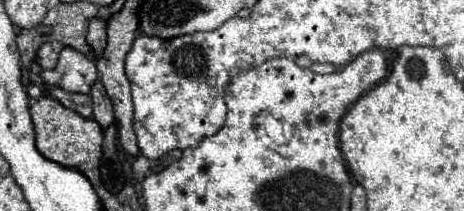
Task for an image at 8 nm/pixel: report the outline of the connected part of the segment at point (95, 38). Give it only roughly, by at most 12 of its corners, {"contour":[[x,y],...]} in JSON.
{"contour":[[92,20],[88,44],[100,58],[100,46],[106,42],[106,22]]}

